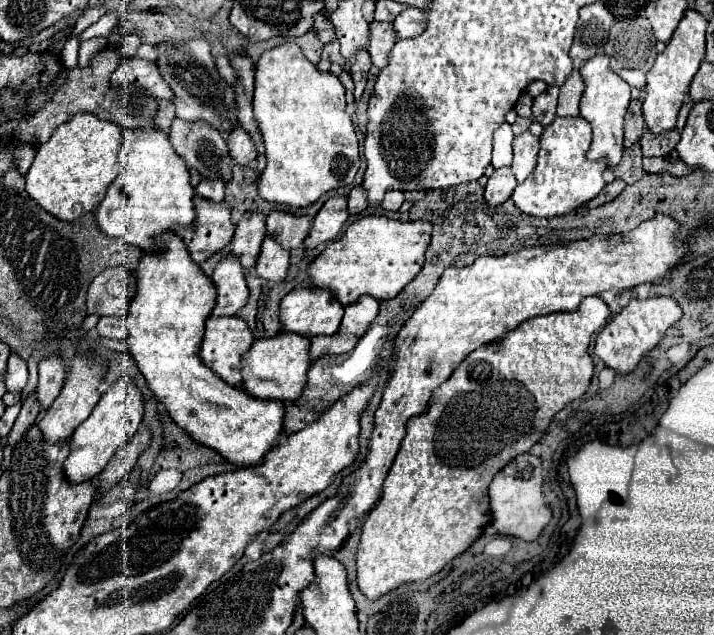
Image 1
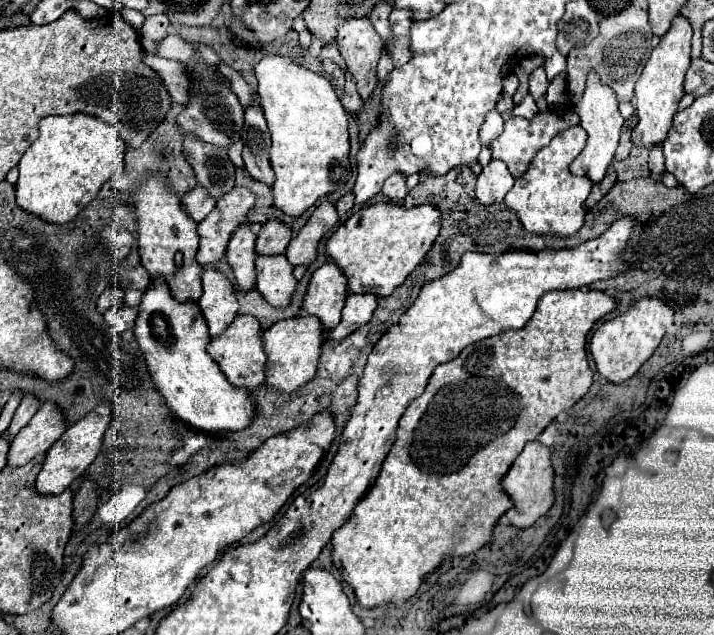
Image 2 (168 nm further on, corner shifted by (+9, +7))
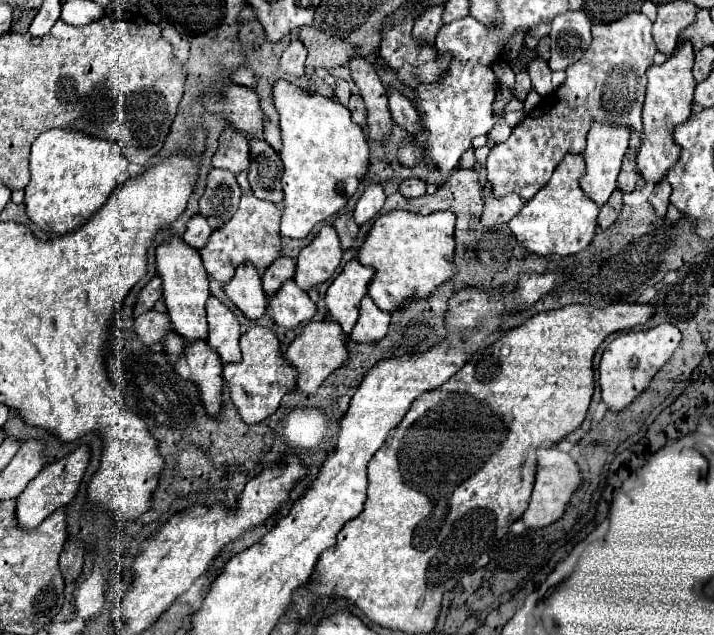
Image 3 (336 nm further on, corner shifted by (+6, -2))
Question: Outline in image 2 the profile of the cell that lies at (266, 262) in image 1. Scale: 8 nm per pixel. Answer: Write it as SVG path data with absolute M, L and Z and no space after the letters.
M258 255L256 257L256 289L272 305L288 305L296 289L292 265L286 255Z

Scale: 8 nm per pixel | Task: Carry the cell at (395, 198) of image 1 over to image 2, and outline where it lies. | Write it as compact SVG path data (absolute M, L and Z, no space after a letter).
M392 175L384 181L384 187L382 187L382 195L386 195L390 201L394 203L400 203L408 191L406 191L406 185L404 185L406 177L404 175Z

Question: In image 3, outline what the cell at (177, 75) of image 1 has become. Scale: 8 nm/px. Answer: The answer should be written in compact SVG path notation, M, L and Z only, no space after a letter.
M229 126L221 138L219 138L219 150L213 156L213 166L231 170L233 174L239 174L249 168L249 140L239 134L233 126Z

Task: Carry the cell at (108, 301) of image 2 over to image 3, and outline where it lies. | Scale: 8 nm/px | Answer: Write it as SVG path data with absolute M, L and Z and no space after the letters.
M153 278L139 294L139 300L137 300L137 306L135 306L135 316L143 314L143 312L149 312L155 302L161 298L161 278Z

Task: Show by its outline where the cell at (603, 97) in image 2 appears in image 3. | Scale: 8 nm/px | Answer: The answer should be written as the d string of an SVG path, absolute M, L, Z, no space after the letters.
M593 122L589 136L587 136L587 150L583 154L587 172L581 182L581 190L589 200L593 200L597 206L605 206L611 192L617 188L617 174L621 170L623 156L629 146L629 130L623 126L603 126L601 122Z

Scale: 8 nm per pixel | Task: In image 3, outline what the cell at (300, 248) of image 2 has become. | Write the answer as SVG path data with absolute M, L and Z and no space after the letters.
M323 226L317 238L307 248L303 248L297 258L295 284L307 292L317 284L325 282L337 270L341 262L341 254L343 252L335 228Z

